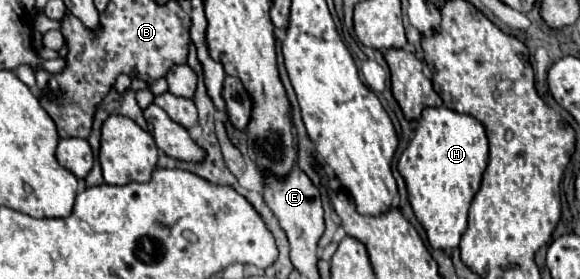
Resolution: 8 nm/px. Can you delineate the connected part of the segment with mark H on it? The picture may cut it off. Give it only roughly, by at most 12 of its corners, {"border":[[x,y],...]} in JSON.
{"border":[[423,111],[397,163],[433,249],[467,229],[487,167],[475,117]]}

